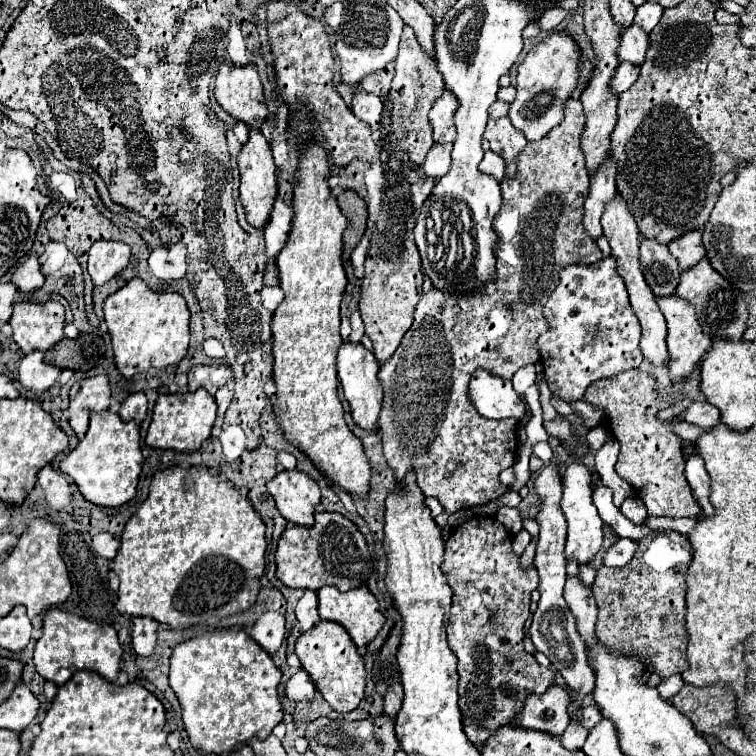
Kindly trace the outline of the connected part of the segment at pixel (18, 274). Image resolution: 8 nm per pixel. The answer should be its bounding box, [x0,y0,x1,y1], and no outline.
[11,257,45,293]

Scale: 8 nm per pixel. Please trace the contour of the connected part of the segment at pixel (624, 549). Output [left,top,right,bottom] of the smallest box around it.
[603,539,635,567]

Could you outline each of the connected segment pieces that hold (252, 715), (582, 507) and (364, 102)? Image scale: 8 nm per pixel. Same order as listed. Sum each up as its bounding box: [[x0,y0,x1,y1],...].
[[169,629,283,755],[561,463,603,565],[351,91,383,131]]

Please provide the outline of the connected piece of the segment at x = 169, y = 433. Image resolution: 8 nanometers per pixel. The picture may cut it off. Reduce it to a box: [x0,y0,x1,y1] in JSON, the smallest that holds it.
[145,389,215,453]

